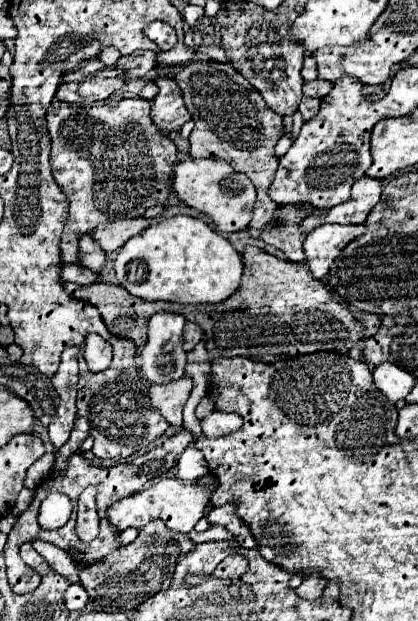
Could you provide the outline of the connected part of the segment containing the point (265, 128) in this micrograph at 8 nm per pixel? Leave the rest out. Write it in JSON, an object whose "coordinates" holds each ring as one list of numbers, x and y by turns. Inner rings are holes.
{"coordinates":[[191,61,187,65,175,67,173,79,177,81,185,105,195,121,195,129,189,135,189,155,219,157,253,181,257,189,257,205,249,223,249,233,251,237,259,239,261,229,279,209,279,205,269,199,269,185,273,183,273,175,277,171,277,157,273,155,273,147,283,133,283,117,269,109,261,93,229,63]]}

